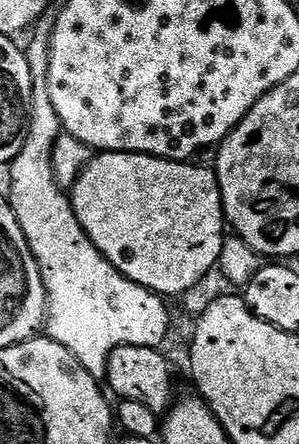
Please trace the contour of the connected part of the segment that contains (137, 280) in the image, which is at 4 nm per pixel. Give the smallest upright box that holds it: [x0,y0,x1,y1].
[71,152,227,296]

